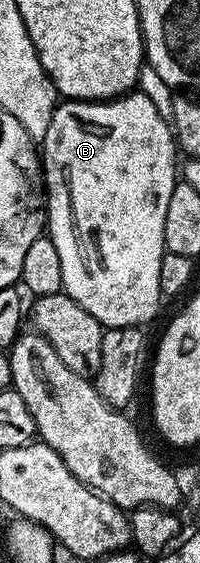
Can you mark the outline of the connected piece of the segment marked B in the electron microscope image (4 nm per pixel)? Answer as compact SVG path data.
M130 92L122 94L120 98L106 100L103 102L79 102L76 100L65 100L58 105L57 111L51 116L51 128L47 128L47 136L40 139L39 142L39 157L43 163L43 173L45 175L45 192L47 195L47 234L52 238L55 248L59 252L59 264L63 264L63 290L69 297L74 298L80 306L87 312L91 312L91 316L95 316L95 320L99 320L102 327L108 328L111 326L141 326L149 322L157 314L157 309L163 303L163 295L159 288L159 264L163 260L163 256L167 253L165 249L165 217L167 216L167 203L171 201L171 192L177 186L179 181L179 147L173 137L173 131L170 123L163 115L157 111L157 106L145 94L137 94L138 92Z

